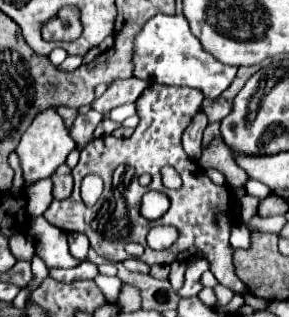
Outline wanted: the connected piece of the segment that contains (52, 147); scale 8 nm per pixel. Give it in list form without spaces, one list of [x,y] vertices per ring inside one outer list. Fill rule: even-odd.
[[[47,108],[43,112],[39,112],[31,126],[25,130],[25,134],[21,136],[21,142],[17,146],[17,154],[21,158],[21,168],[23,168],[23,178],[25,182],[37,182],[41,178],[51,176],[61,164],[65,164],[67,154],[75,148],[75,142],[69,134],[69,128],[65,126],[63,118],[55,112],[55,108]]]

